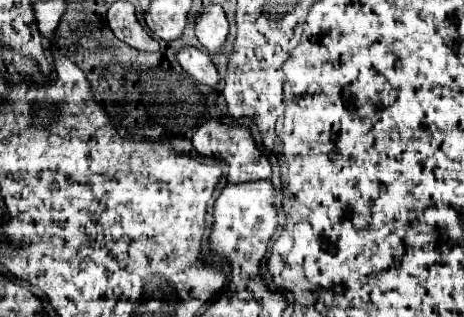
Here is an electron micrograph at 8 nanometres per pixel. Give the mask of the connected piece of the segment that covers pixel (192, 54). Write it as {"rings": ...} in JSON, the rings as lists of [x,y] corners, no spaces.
{"rings":[[[185,47],[179,55],[177,55],[181,67],[197,81],[203,83],[207,87],[215,87],[219,83],[219,73],[211,61],[209,55],[205,55],[203,51],[195,49],[195,47]]]}

